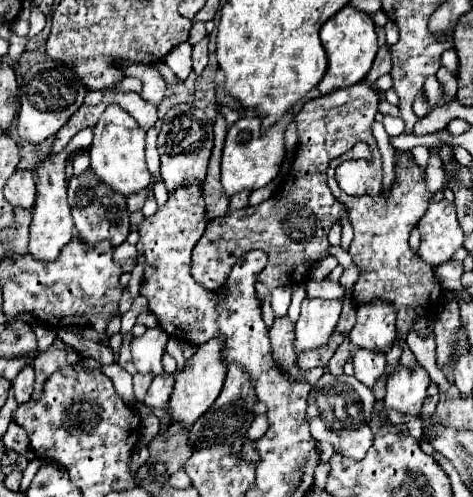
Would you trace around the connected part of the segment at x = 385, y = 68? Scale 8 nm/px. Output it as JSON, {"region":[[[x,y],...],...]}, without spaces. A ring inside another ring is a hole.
{"region":[[[381,47],[379,51],[377,51],[377,57],[375,57],[375,61],[373,61],[373,67],[371,67],[371,71],[367,73],[367,77],[365,77],[365,83],[369,83],[369,85],[373,85],[381,75],[387,75],[389,71],[391,71],[391,55],[389,55],[389,51],[385,49],[385,47]]]}

